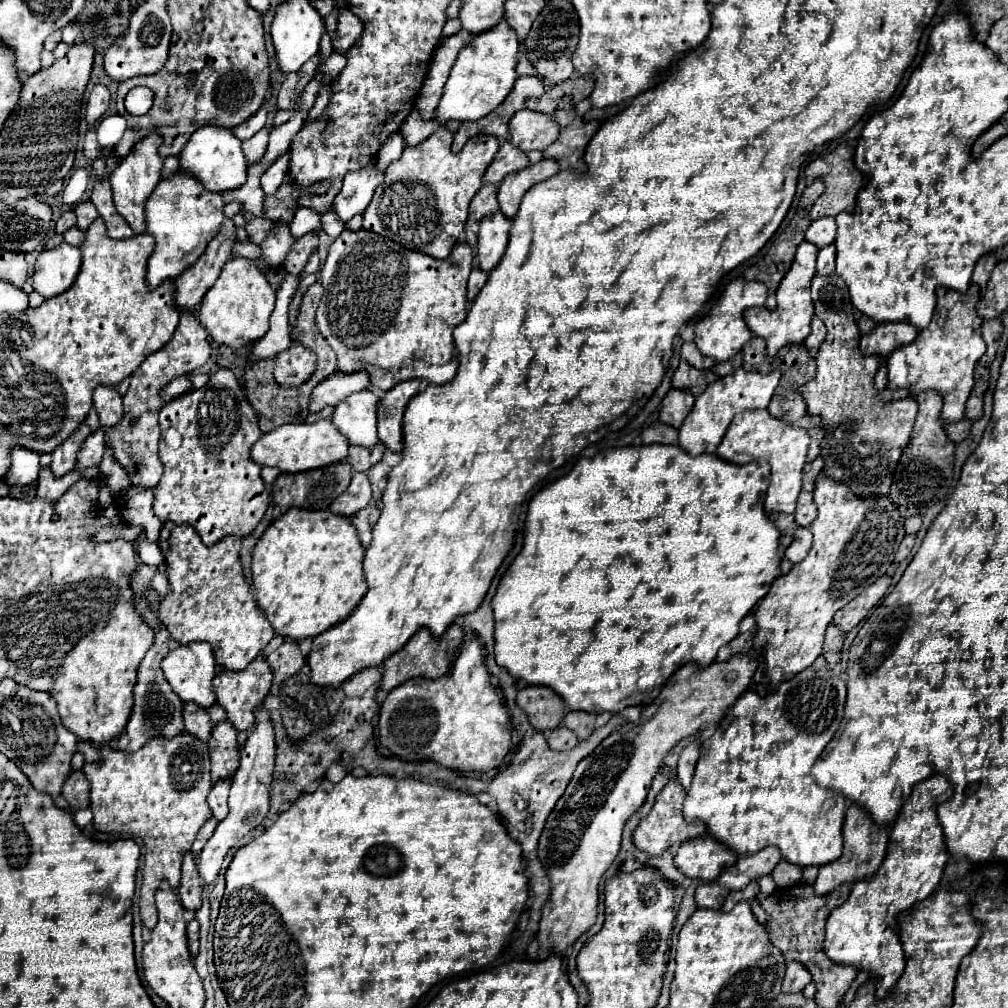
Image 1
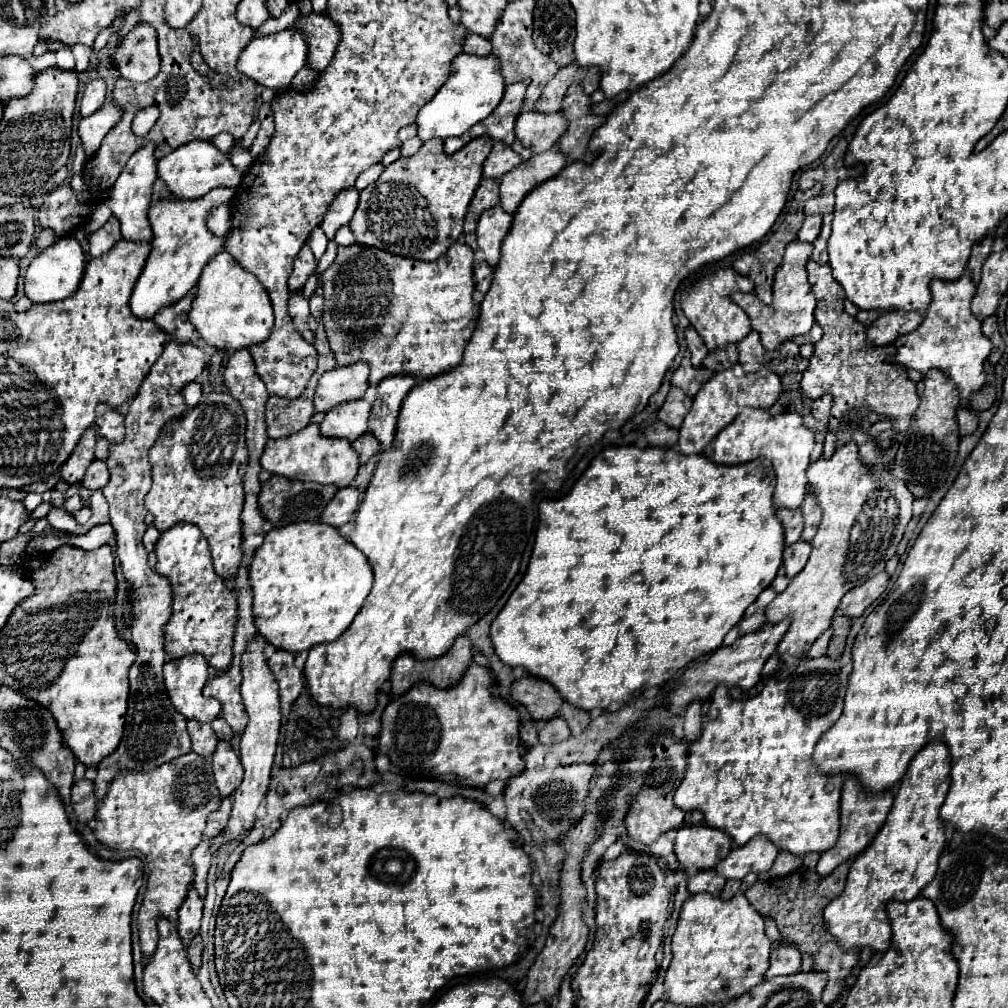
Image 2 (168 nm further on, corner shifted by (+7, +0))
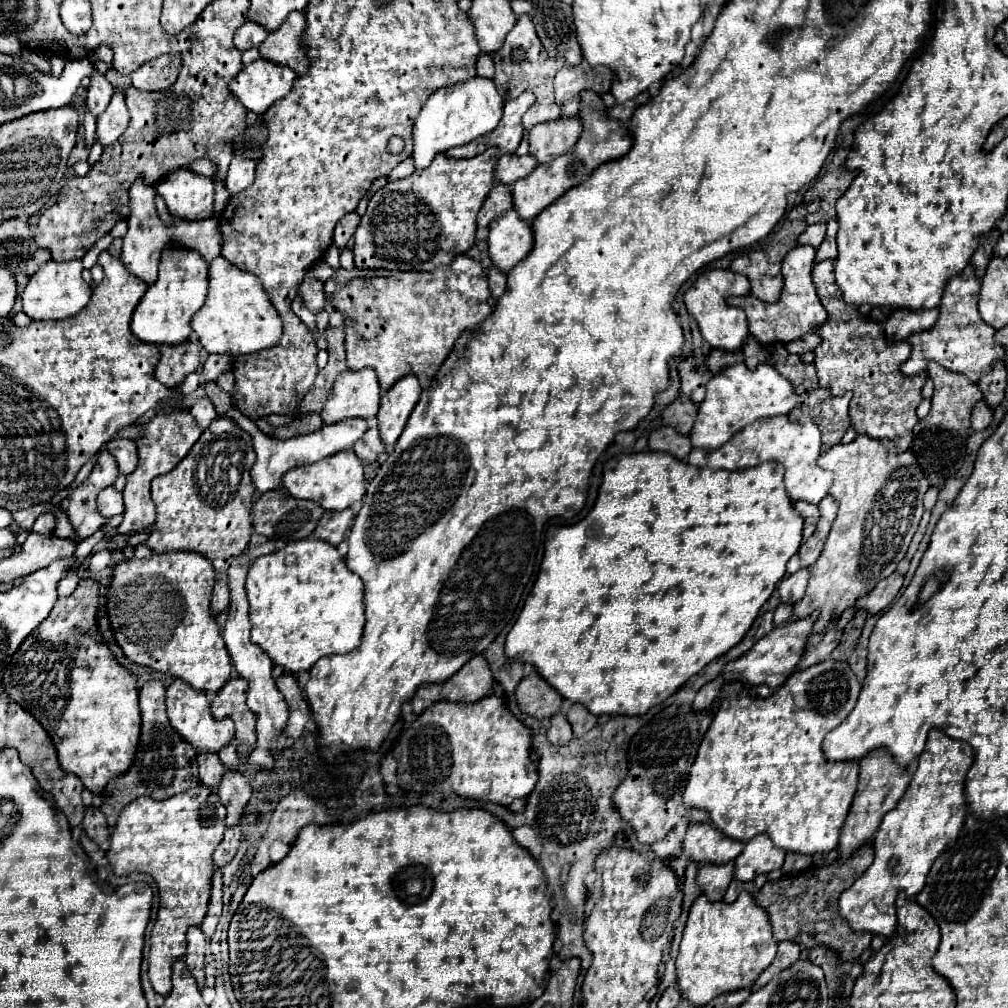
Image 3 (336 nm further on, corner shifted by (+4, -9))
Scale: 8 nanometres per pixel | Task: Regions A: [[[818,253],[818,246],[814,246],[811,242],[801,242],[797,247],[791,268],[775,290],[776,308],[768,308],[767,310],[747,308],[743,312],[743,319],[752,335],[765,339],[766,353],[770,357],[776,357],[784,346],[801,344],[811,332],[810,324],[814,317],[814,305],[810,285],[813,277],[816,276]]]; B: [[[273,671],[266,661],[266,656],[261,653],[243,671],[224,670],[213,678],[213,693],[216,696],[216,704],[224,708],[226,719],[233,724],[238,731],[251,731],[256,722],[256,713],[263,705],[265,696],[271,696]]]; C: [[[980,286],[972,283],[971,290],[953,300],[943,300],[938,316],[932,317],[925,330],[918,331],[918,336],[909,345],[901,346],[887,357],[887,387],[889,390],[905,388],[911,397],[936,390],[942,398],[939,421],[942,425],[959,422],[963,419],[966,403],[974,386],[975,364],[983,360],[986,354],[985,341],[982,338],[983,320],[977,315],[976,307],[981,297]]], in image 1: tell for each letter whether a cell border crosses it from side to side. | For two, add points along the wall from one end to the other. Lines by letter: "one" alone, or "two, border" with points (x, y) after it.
A: one
B: one
C: one

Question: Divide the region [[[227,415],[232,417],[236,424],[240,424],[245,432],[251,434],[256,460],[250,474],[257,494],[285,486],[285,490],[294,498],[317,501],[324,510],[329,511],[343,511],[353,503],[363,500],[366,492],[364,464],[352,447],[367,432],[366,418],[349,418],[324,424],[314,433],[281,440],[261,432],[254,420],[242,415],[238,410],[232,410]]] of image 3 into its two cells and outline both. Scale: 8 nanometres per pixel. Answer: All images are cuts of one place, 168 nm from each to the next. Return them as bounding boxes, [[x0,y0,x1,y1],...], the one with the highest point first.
[[227,410,368,494],[282,450,366,511]]

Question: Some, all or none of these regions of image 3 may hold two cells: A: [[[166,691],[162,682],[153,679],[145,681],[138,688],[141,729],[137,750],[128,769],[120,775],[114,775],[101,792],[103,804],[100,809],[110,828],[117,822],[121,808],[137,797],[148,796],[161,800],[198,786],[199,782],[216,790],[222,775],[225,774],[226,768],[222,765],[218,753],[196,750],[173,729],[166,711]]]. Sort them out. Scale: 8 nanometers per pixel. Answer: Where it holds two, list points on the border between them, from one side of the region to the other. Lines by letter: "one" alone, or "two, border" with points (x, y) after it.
A: two, border (199, 751), (195, 755), (195, 760), (200, 781)

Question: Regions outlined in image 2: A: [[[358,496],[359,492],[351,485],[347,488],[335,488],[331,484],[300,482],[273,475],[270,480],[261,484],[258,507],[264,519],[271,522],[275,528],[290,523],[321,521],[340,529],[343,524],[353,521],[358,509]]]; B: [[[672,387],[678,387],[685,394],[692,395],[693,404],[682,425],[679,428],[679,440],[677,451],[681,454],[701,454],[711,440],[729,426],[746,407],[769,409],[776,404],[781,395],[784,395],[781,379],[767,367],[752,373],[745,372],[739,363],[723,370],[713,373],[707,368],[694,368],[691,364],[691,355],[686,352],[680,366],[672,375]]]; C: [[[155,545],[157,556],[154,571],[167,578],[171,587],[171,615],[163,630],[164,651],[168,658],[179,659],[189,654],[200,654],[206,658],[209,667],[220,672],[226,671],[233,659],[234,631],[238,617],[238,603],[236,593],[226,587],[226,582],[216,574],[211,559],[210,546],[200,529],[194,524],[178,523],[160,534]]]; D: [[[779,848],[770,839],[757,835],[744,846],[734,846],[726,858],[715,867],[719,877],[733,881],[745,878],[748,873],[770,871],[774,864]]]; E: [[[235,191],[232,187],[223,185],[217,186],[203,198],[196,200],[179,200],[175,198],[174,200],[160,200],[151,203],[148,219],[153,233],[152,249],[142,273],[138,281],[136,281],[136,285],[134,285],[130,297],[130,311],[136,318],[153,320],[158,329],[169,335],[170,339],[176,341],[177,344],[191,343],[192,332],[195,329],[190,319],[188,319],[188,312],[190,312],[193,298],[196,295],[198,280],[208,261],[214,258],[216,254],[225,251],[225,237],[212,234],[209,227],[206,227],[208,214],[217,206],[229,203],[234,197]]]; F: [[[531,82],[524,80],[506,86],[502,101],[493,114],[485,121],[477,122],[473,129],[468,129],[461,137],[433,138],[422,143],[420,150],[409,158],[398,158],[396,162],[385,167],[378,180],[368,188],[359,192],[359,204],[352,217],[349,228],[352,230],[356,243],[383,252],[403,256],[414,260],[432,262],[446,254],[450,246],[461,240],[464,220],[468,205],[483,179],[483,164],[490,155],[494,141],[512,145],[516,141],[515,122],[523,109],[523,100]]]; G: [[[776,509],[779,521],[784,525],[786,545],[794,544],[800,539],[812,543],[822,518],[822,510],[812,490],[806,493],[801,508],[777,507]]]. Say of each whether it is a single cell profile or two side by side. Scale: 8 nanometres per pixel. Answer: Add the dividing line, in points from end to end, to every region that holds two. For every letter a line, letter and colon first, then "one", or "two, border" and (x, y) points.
A: two, border (339, 488), (323, 508), (319, 515), (319, 520)
B: two, border (713, 373), (697, 390), (695, 397)
C: one
D: one
E: two, border (196, 287), (174, 303), (162, 307), (153, 316), (153, 319)
F: two, border (443, 139), (443, 149), (447, 153), (460, 149), (479, 135), (487, 135), (493, 141)
G: two, border (801, 508), (804, 522), (804, 527), (800, 534), (801, 538)

